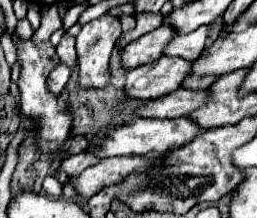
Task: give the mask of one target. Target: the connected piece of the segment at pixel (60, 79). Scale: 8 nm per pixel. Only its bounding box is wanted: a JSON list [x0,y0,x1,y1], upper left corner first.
[47,63,73,95]

